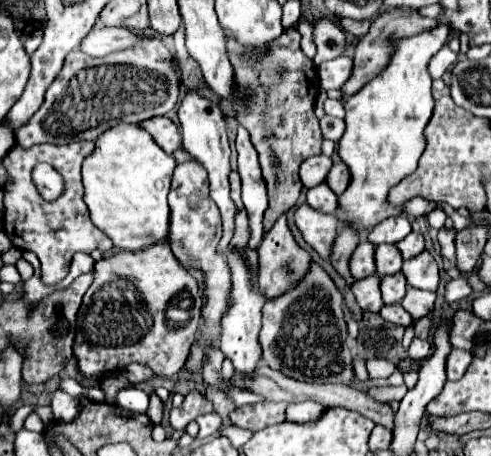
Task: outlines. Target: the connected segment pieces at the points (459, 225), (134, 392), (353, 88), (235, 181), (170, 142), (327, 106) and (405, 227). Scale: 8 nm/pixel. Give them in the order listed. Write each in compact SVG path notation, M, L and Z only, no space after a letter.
M436 203L436 209L437 208L443 209L445 213L451 217L457 232L461 231L462 229L464 229L472 223L472 219L470 217L464 217L460 215L455 209L450 207L447 203Z
M128 385L126 389L118 391L116 405L126 409L126 411L132 411L132 413L146 413L146 409L148 409L148 393L142 387Z
M390 9L390 13L382 13L380 17L374 19L370 31L358 41L356 49L354 49L354 67L352 67L352 75L350 79L340 87L342 91L342 101L346 101L350 95L354 95L356 91L360 91L374 75L378 75L382 71L382 67L386 67L388 59L390 59L390 51L392 51L392 39L398 37L410 37L414 33L426 31L430 27L436 25L436 19L424 19L418 15L418 11L414 9Z
M232 171L232 173L230 173L230 187L232 187L232 201L236 203L238 211L240 211L240 209L244 209L242 199L240 199L240 177L238 177L238 173L236 173L236 171Z
M152 117L152 119L146 119L146 121L138 123L138 127L144 129L144 131L148 131L152 135L152 139L166 153L172 153L176 147L182 145L180 131L178 131L178 127L168 117Z
M326 99L324 101L324 113L332 115L332 117L344 117L344 107L338 99Z
M388 217L382 223L374 225L374 229L368 231L368 241L372 245L380 243L398 243L412 231L410 221L406 217Z

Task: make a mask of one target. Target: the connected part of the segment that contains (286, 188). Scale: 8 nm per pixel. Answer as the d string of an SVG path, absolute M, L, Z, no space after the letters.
M286 29L274 45L270 45L270 57L258 65L252 57L252 67L240 67L240 49L254 55L254 49L240 47L232 37L228 39L228 55L234 65L234 75L238 81L238 101L232 107L238 113L238 123L248 129L250 139L258 151L260 167L268 187L268 211L264 217L264 229L270 231L274 221L292 209L300 197L302 181L298 177L298 167L304 159L322 153L322 133L318 117L314 115L314 101L318 95L318 79L314 63L300 49L300 33L296 29Z

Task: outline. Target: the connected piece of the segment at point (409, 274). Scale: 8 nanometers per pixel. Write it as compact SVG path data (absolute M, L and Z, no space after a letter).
M422 251L418 257L412 257L404 261L402 273L408 281L410 287L414 289L426 289L426 291L436 291L438 289L438 263L428 251Z

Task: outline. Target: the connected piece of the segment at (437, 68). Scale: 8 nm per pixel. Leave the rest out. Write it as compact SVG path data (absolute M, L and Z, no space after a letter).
M444 45L442 49L440 49L440 53L438 55L434 55L434 61L430 63L430 75L434 77L434 79L440 79L446 71L450 71L452 69L452 65L456 65L458 63L458 53L454 53L448 45Z

